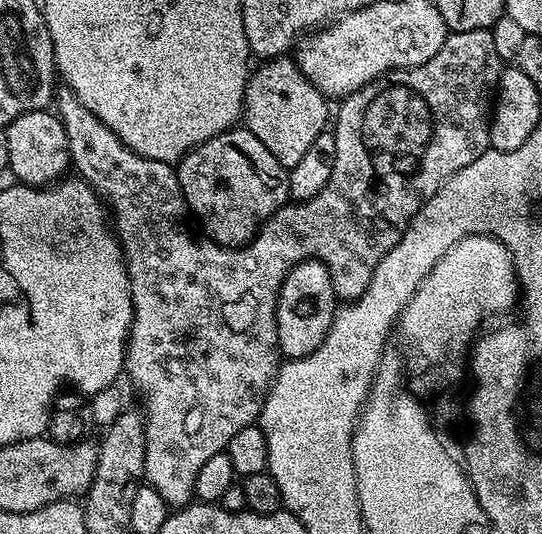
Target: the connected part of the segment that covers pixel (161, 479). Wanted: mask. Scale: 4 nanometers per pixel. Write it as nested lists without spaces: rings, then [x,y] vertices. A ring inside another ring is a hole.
[[[488,28],[483,30],[463,30],[462,32],[449,32],[445,37],[443,46],[434,54],[434,56],[427,62],[423,62],[419,66],[414,68],[395,68],[391,72],[385,73],[378,80],[373,80],[370,84],[365,84],[360,88],[358,92],[352,92],[349,96],[344,97],[340,101],[341,109],[336,109],[335,112],[335,124],[337,120],[337,128],[333,132],[335,138],[335,166],[331,166],[331,178],[327,178],[327,186],[323,186],[323,190],[319,190],[319,194],[315,194],[315,198],[307,198],[306,200],[299,200],[296,202],[286,202],[269,217],[268,220],[262,224],[257,235],[253,237],[249,243],[243,245],[242,248],[225,248],[222,244],[216,244],[214,240],[209,239],[204,234],[198,234],[192,232],[187,225],[184,224],[185,216],[187,217],[187,209],[185,206],[185,199],[183,198],[183,190],[179,186],[179,178],[177,177],[177,169],[173,164],[167,162],[159,162],[155,158],[143,158],[135,150],[131,150],[120,138],[115,134],[115,130],[111,130],[103,122],[99,122],[99,118],[95,118],[95,114],[91,114],[91,110],[87,110],[87,106],[83,106],[83,102],[79,102],[79,98],[74,94],[72,89],[68,86],[58,87],[55,93],[55,114],[60,118],[63,130],[67,134],[67,146],[69,147],[69,158],[72,167],[75,169],[76,175],[80,176],[82,180],[86,180],[94,190],[97,191],[97,195],[101,197],[106,209],[111,213],[115,219],[121,223],[121,232],[125,235],[125,244],[129,247],[129,261],[127,261],[127,267],[129,270],[129,278],[133,281],[133,325],[129,331],[129,343],[125,345],[125,367],[123,369],[124,375],[129,375],[129,380],[133,383],[135,391],[141,395],[140,407],[143,409],[143,415],[145,418],[145,479],[144,483],[150,488],[159,490],[159,495],[164,498],[170,506],[184,506],[194,499],[193,491],[195,490],[195,478],[199,478],[199,470],[205,463],[211,459],[214,454],[226,451],[231,442],[231,438],[235,438],[235,434],[239,434],[239,430],[243,430],[247,426],[257,424],[261,418],[261,411],[265,405],[265,399],[269,396],[269,391],[273,385],[273,381],[277,378],[277,370],[283,363],[283,357],[281,355],[281,349],[277,347],[277,295],[281,289],[281,283],[283,278],[288,272],[301,260],[321,260],[327,266],[327,270],[331,274],[333,279],[333,285],[337,291],[337,299],[341,302],[348,302],[351,300],[358,300],[362,294],[367,290],[367,286],[371,286],[371,278],[375,274],[375,266],[379,266],[379,262],[383,262],[383,258],[387,258],[387,254],[391,254],[391,250],[395,250],[395,246],[399,242],[399,238],[403,238],[403,234],[409,229],[409,224],[415,218],[415,214],[419,214],[419,210],[425,205],[426,200],[430,200],[434,194],[439,191],[443,186],[443,182],[447,182],[447,178],[451,178],[451,174],[455,174],[459,170],[463,170],[463,166],[468,166],[469,163],[475,162],[475,158],[479,158],[479,154],[490,151],[489,147],[489,122],[491,119],[491,97],[494,95],[497,80],[501,77],[501,69],[503,67],[503,61],[499,58],[499,54],[495,54],[495,38],[492,31]]]

